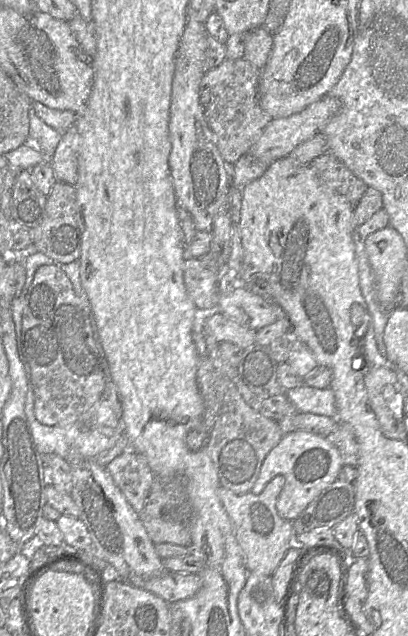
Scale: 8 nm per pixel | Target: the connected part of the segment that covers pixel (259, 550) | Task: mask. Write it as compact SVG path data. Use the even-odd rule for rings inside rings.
M276 476L257 495L252 492L236 494L223 486L218 488L218 496L233 524L248 572L272 576L290 548L289 541L295 533L293 523L281 518L276 508L277 498L284 483L283 476Z

